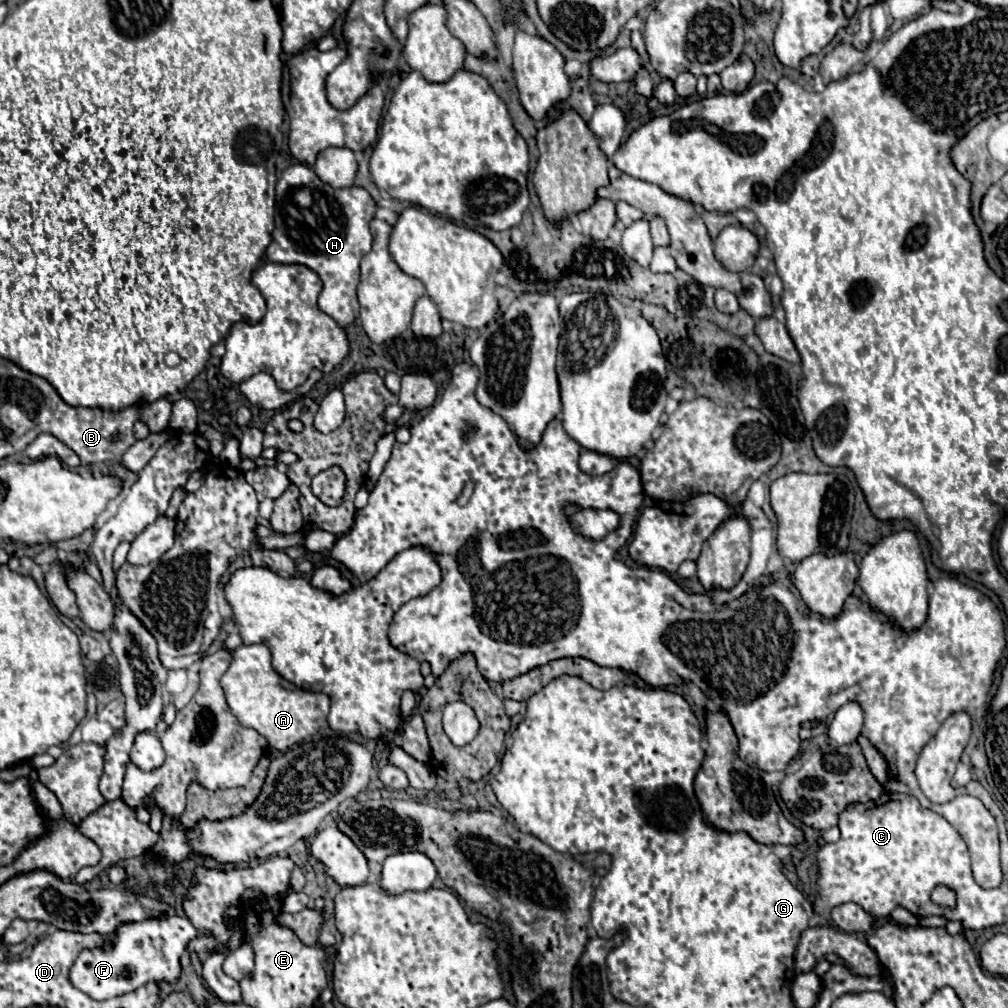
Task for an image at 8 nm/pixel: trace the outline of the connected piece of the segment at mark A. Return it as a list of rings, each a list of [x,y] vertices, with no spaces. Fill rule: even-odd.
[[[240,645],[232,651],[232,663],[222,675],[222,689],[228,705],[242,727],[256,729],[268,739],[270,749],[286,751],[302,739],[314,735],[324,723],[330,709],[330,699],[324,693],[300,691],[290,681],[284,681],[270,665],[270,649],[266,645]]]

